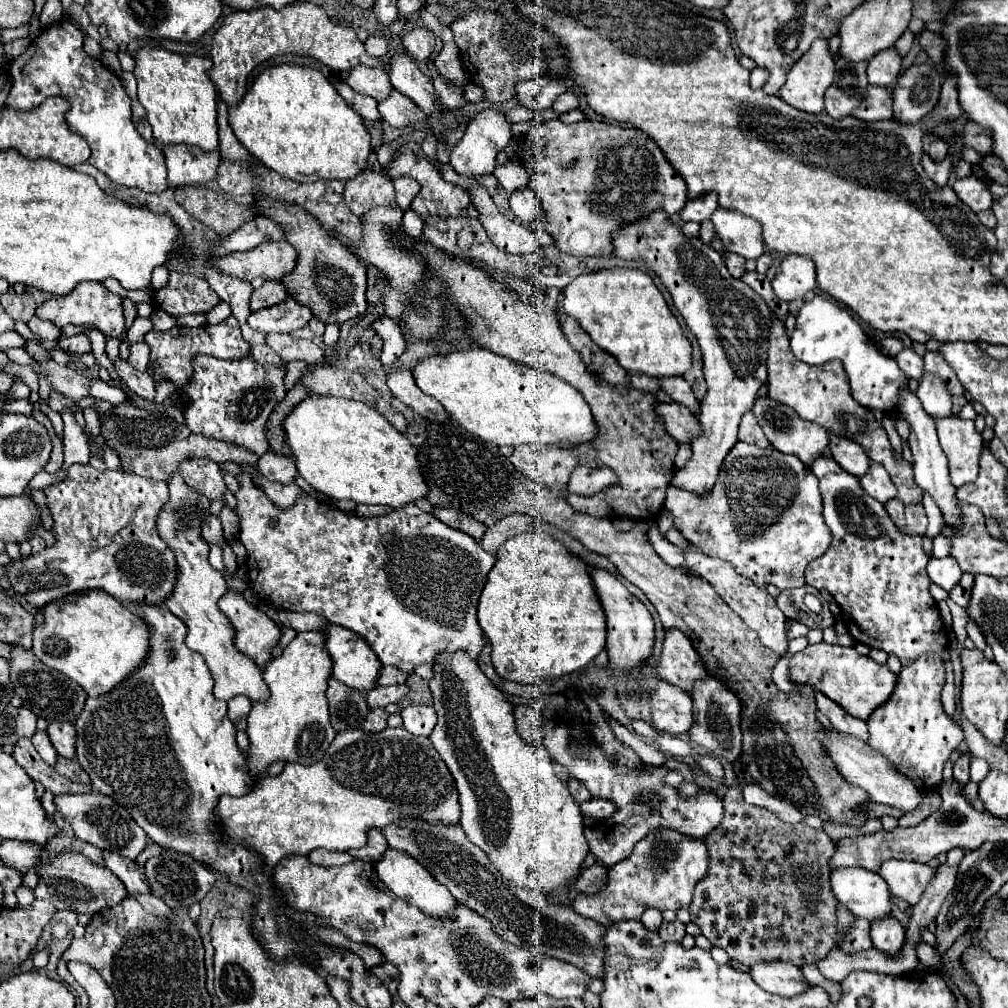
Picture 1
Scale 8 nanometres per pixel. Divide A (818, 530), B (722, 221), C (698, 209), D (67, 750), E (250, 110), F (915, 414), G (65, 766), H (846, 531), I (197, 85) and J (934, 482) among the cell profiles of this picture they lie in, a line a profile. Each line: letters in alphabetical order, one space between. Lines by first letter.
A
B
C
D
E
F J
G
H
I

